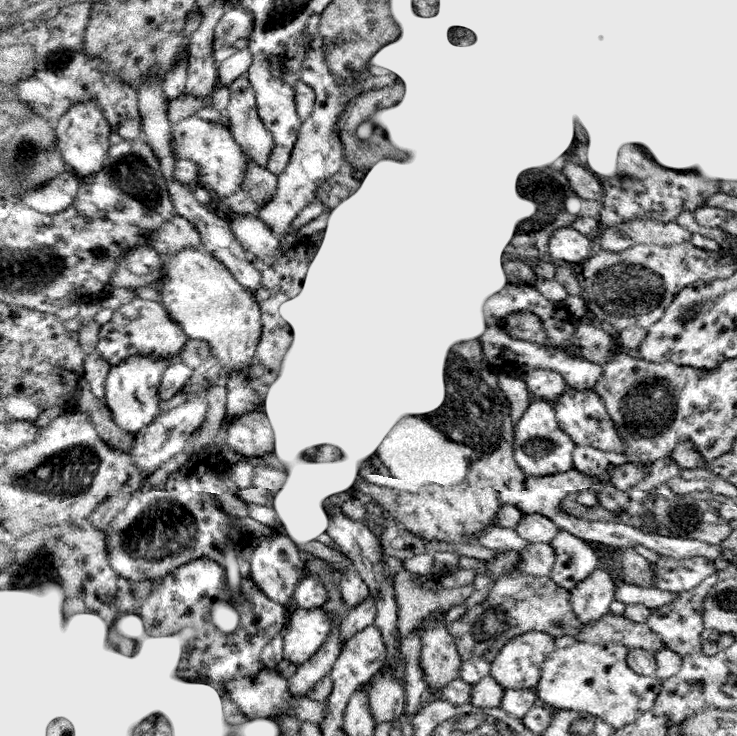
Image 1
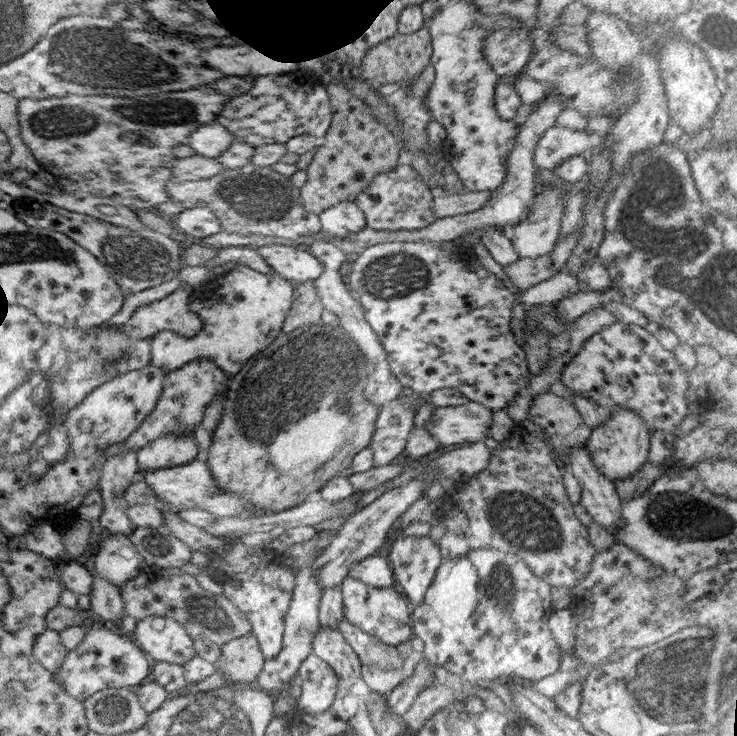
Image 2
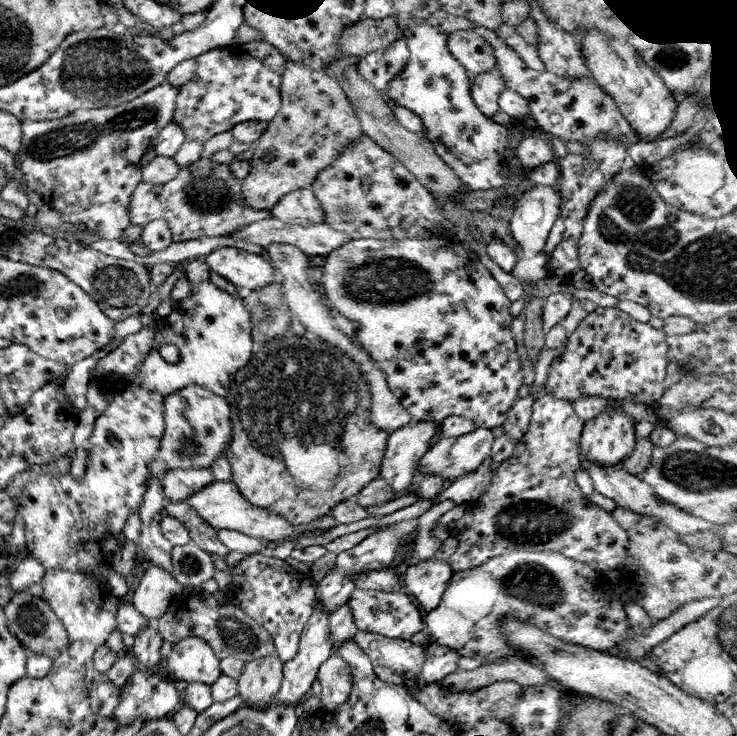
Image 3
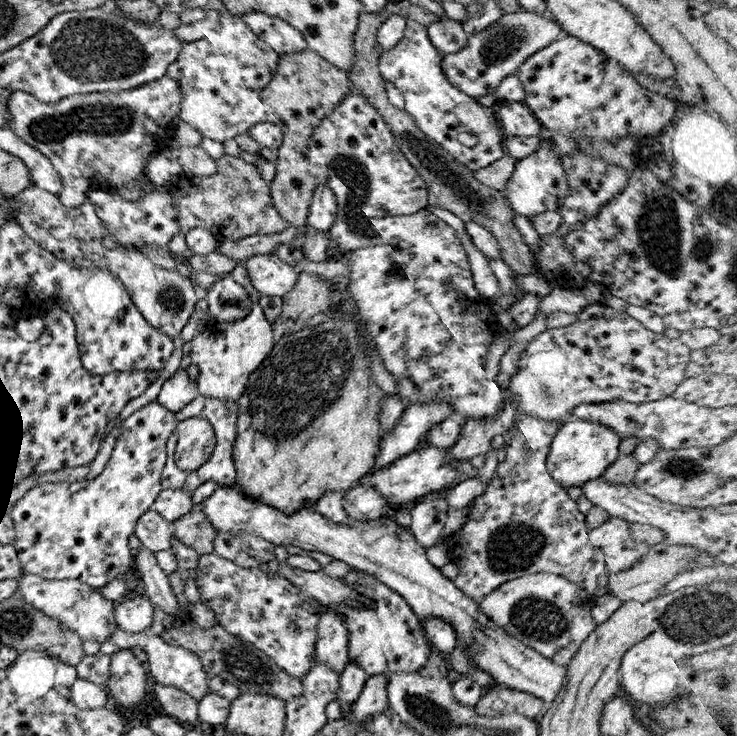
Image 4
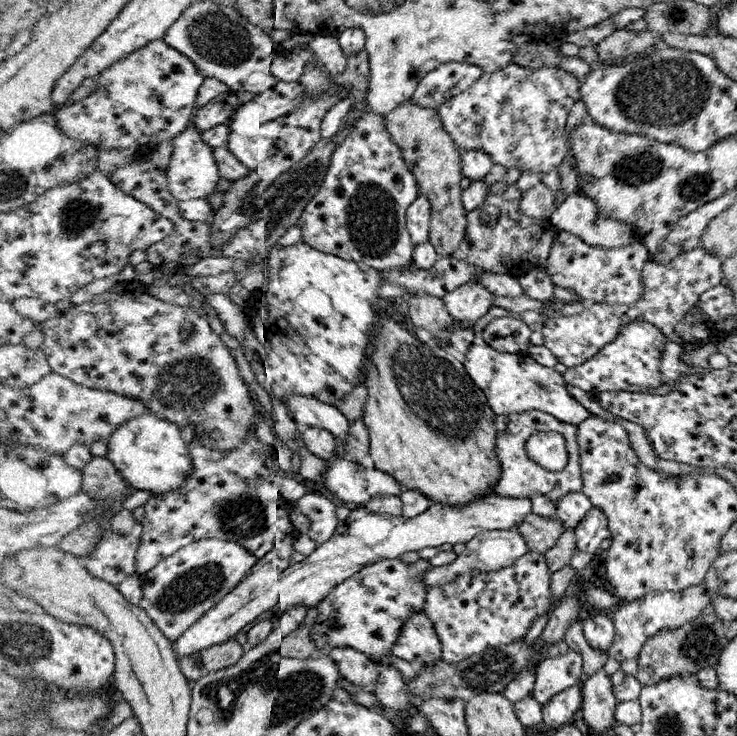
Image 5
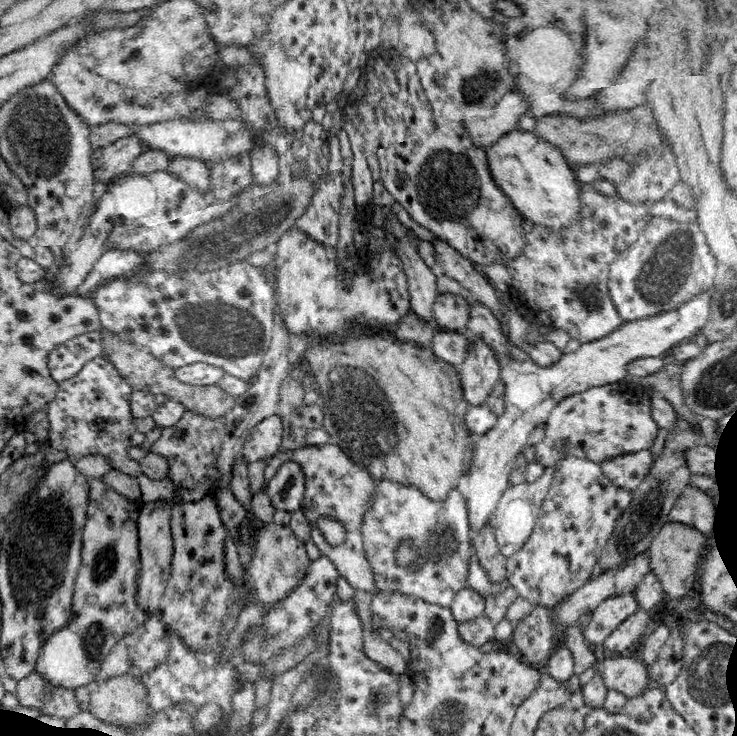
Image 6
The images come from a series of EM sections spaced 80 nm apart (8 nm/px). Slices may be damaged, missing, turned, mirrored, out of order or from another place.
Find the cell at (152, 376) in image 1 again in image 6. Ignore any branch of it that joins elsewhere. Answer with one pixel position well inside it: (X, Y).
(536, 178)

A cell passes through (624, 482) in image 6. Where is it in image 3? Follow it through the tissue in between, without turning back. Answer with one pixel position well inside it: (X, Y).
(375, 552)

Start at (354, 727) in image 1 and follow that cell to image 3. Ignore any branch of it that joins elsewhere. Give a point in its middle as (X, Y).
(335, 679)

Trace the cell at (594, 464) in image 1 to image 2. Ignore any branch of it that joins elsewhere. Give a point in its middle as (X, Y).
(117, 472)

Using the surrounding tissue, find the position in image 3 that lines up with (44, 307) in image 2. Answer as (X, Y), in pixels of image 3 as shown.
(39, 341)

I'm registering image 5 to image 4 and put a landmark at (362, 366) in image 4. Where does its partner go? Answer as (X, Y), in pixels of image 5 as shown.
(383, 382)

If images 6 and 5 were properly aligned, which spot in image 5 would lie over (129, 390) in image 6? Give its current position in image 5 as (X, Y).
(463, 148)

